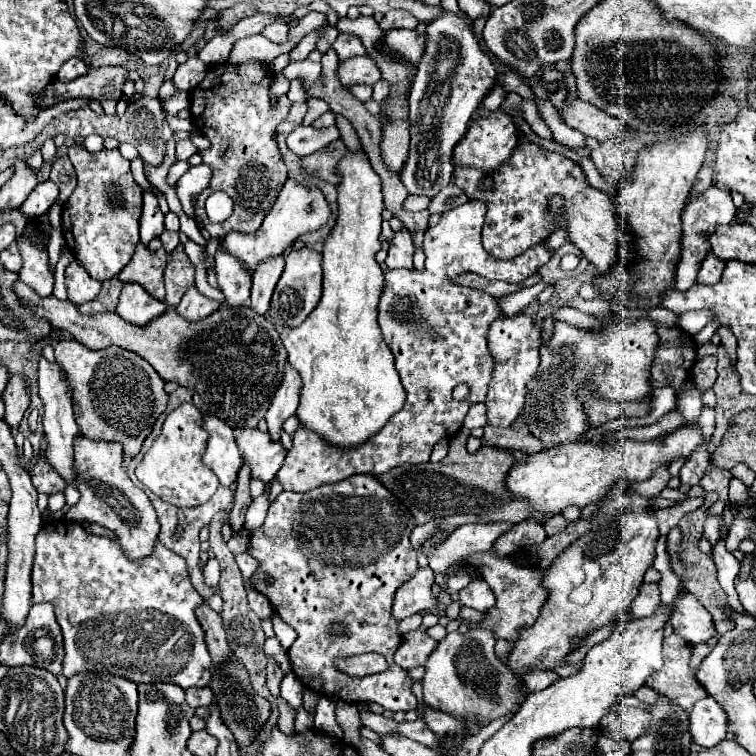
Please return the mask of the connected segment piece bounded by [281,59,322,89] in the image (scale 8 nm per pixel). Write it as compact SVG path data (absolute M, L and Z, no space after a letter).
M308 59L291 63L289 64L282 72L288 80L292 80L293 78L302 78L303 80L307 80L305 82L305 86L308 86L306 89L309 89L309 86L312 86L311 80L316 80L320 77L320 73L322 71L322 66L320 62L312 62Z

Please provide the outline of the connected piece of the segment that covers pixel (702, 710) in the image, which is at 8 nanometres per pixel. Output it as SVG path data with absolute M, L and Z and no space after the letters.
M712 697L694 705L690 711L690 733L696 745L714 747L724 739L726 731L726 713Z

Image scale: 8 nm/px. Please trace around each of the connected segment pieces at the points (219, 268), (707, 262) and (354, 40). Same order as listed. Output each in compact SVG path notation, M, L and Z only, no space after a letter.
M218 247L214 255L214 271L220 291L226 295L226 305L240 307L246 299L250 299L250 273L246 273L246 267L242 267L242 263L236 257L230 257L230 253L226 253L222 247Z
M710 253L710 255L704 259L704 263L702 263L700 271L698 271L698 283L700 283L700 285L714 285L716 281L720 281L724 267L726 267L726 263Z
M340 33L336 37L336 41L332 43L332 49L338 53L340 61L346 61L346 59L352 59L352 57L358 57L358 55L366 55L362 41L358 41L358 37L348 35L348 33Z

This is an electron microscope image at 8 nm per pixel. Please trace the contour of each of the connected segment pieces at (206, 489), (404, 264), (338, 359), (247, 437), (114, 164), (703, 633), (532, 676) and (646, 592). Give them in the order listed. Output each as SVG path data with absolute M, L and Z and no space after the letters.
M192 403L176 407L162 425L162 435L156 439L152 449L144 455L136 467L136 477L162 501L176 507L198 507L206 503L218 489L216 475L202 463L208 433L204 429L204 417Z
M402 229L400 233L394 235L394 239L390 243L386 265L390 269L414 269L412 267L412 255L414 255L412 235L406 229Z
M348 153L336 165L336 173L340 175L338 189L338 215L336 223L324 241L324 287L322 297L314 311L306 317L306 321L284 335L282 343L288 351L288 361L294 369L298 369L302 377L302 395L296 417L310 431L322 435L326 441L338 447L358 447L366 439L378 433L386 421L402 409L406 391L400 383L400 377L394 369L394 355L382 339L380 327L376 323L378 301L382 295L384 273L376 261L376 253L380 251L380 223L382 223L382 181L378 173L372 169L366 153Z
M244 429L238 447L242 457L250 463L252 477L262 479L264 483L270 483L276 477L288 453L280 441L270 441L270 435L258 429Z
M70 145L68 157L76 169L78 183L62 211L66 245L90 277L108 281L120 273L140 243L138 219L142 213L142 189L132 177L130 161L126 161L118 149L90 153L82 145Z
M686 593L676 599L670 625L674 627L674 633L684 637L690 645L706 643L716 635L712 615L692 593Z
M527 671L523 675L528 692L543 690L558 678L560 678L559 675L553 671Z
M644 583L640 587L638 597L632 603L632 609L628 613L628 619L640 619L654 615L654 609L658 609L660 603L660 589L656 583Z

